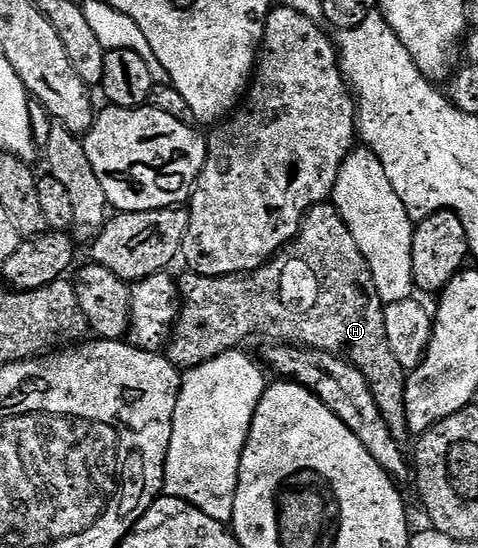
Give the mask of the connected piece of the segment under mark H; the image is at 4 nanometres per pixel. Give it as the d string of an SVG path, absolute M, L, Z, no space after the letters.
M326 201L312 207L301 224L301 232L297 234L297 238L257 271L250 271L248 275L223 277L185 273L185 276L177 279L177 291L181 294L181 312L177 315L177 323L173 326L173 335L169 338L167 348L171 365L175 365L182 372L189 371L223 353L240 348L241 342L252 335L262 335L263 338L269 339L265 341L273 343L310 347L316 351L340 355L358 367L369 382L379 411L383 413L383 419L387 421L387 427L391 429L395 441L402 445L410 442L405 388L407 373L403 365L399 365L395 353L391 353L391 345L387 345L385 304L381 302L375 289L371 269L363 253L359 253L355 237L351 237L351 229L347 229L343 217L332 202Z

